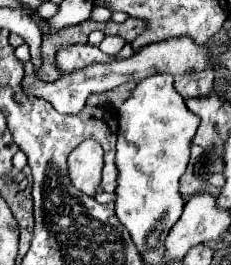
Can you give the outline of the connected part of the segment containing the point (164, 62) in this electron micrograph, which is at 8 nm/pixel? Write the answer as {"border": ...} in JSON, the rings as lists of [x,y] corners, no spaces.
{"border":[[[173,38],[173,40],[167,40],[167,42],[157,42],[157,44],[145,46],[145,48],[141,48],[139,52],[135,52],[127,60],[117,60],[117,62],[107,62],[107,64],[91,64],[91,66],[87,66],[83,70],[77,70],[73,74],[61,76],[55,82],[39,80],[35,76],[33,64],[29,60],[24,65],[25,78],[23,78],[23,88],[25,88],[27,94],[41,96],[41,98],[49,100],[55,106],[55,110],[61,112],[61,114],[79,114],[79,110],[85,108],[87,96],[91,92],[105,92],[105,90],[111,90],[111,88],[115,88],[119,84],[125,84],[125,82],[137,84],[139,80],[149,78],[151,74],[157,74],[157,72],[189,74],[193,70],[203,70],[203,68],[207,68],[207,56],[209,56],[209,62],[215,64],[215,56],[213,56],[213,50],[209,46],[197,46],[191,38]]]}

